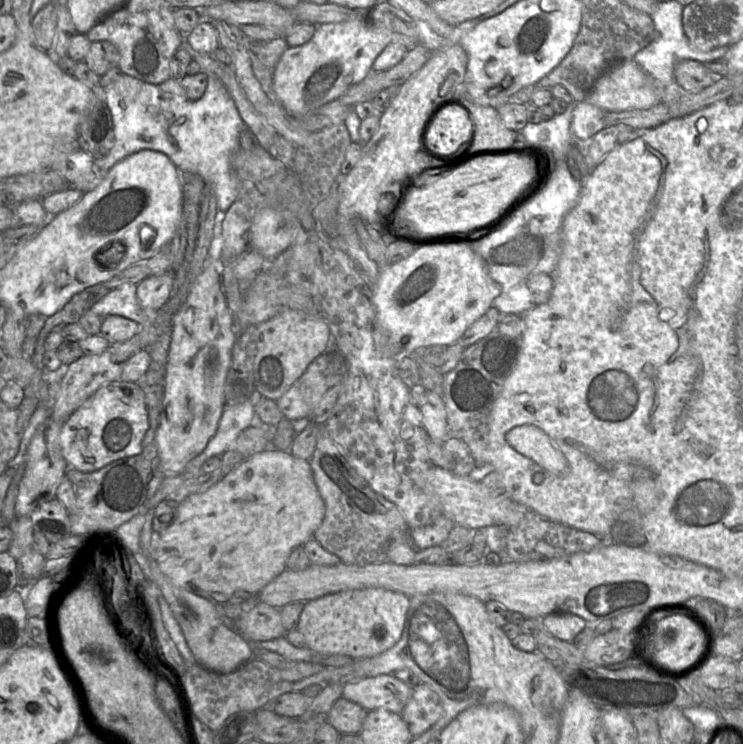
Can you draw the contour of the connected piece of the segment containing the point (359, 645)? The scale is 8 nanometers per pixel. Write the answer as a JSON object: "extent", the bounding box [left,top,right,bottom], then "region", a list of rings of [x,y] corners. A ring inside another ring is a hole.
{"extent":[297,588,411,660],"region":[[[364,588],[328,594],[323,597],[306,602],[305,607],[300,615],[297,629],[305,638],[307,648],[314,651],[317,654],[346,656],[351,657],[354,660],[371,658],[390,649],[400,640],[403,633],[406,616],[409,610],[410,601],[411,598],[407,595],[398,591],[393,591],[385,588]]]}

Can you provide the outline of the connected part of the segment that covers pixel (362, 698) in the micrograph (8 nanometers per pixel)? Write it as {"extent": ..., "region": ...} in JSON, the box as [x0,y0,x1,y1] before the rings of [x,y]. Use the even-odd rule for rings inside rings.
{"extent":[342,674,412,714],"region":[[[393,674],[362,678],[344,685],[342,698],[365,710],[387,710],[401,714],[412,693],[412,687]]]}

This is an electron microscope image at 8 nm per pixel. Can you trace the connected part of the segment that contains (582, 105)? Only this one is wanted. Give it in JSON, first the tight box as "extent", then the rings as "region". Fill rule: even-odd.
{"extent":[571,101,605,140],"region":[[[587,101],[573,104],[571,133],[581,140],[589,140],[605,127],[605,111]]]}

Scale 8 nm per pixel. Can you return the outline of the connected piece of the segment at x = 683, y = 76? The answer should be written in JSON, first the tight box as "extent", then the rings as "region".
{"extent":[673,60,718,93],"region":[[[696,60],[678,61],[673,73],[676,83],[689,93],[699,93],[718,78],[706,65]]]}

